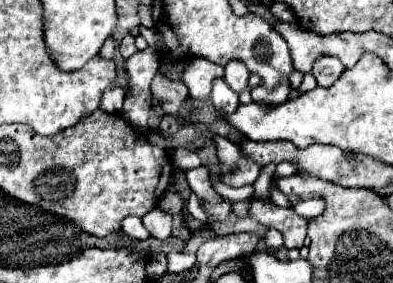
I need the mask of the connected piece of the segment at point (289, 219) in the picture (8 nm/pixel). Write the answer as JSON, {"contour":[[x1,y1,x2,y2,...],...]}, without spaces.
{"contour":[[253,201,249,215,253,219,257,219,259,223,277,229,283,233,285,237,285,247,287,249,301,249,305,235,307,235,307,223,309,219,303,219,299,215,295,215,295,211,289,209,281,209,277,205,267,205,263,201]]}

